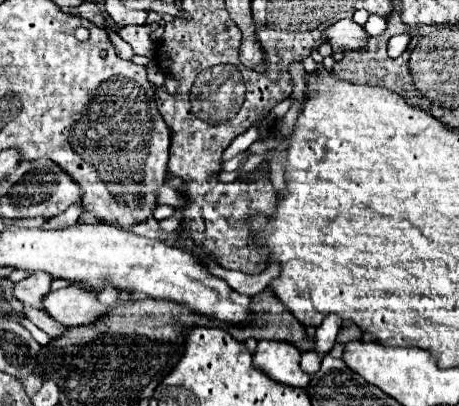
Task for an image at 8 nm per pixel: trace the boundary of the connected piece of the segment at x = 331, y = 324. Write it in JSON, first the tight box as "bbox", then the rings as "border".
{"bbox":[315,315,341,355],"border":[[[329,315],[327,319],[323,319],[323,323],[317,327],[317,333],[315,333],[315,337],[317,337],[315,351],[319,355],[325,355],[333,349],[339,329],[341,329],[341,319],[337,315]]]}

